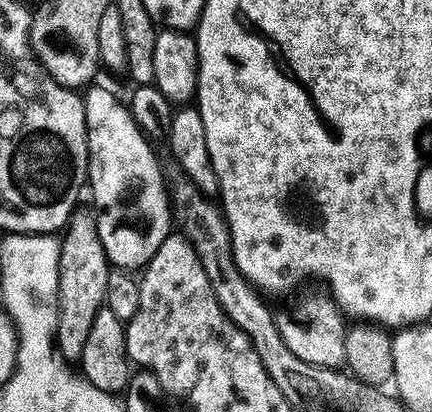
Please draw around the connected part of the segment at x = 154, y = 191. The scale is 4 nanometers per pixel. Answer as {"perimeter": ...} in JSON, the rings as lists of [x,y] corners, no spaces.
{"perimeter":[[[95,85],[86,87],[87,94],[84,93],[82,99],[87,129],[87,182],[95,197],[95,206],[99,209],[99,214],[94,215],[96,230],[112,267],[138,271],[153,260],[173,230],[173,207],[165,181],[165,170],[159,167],[159,158],[151,147],[152,139],[135,122],[124,99],[122,102],[107,86]]]}

